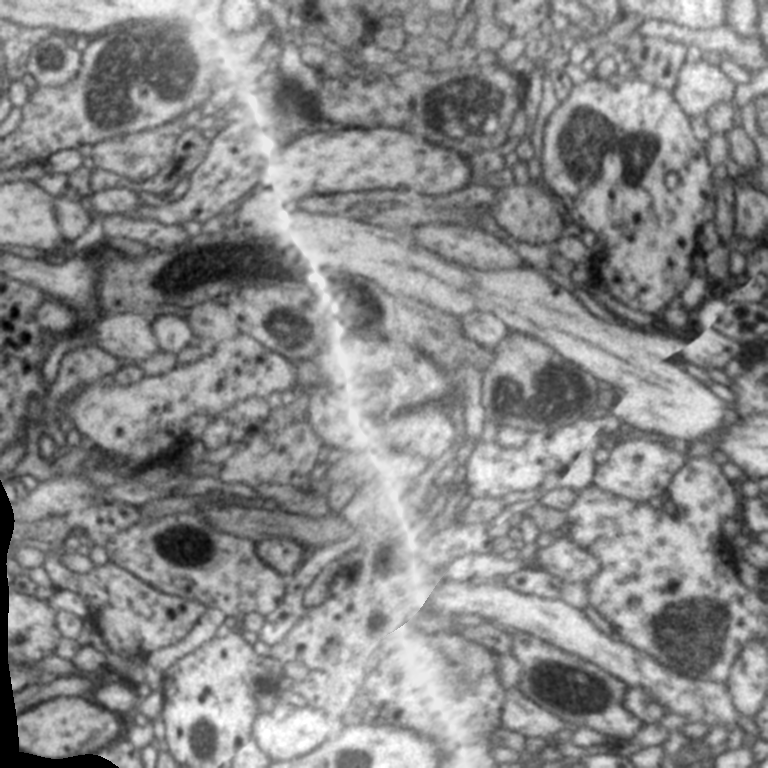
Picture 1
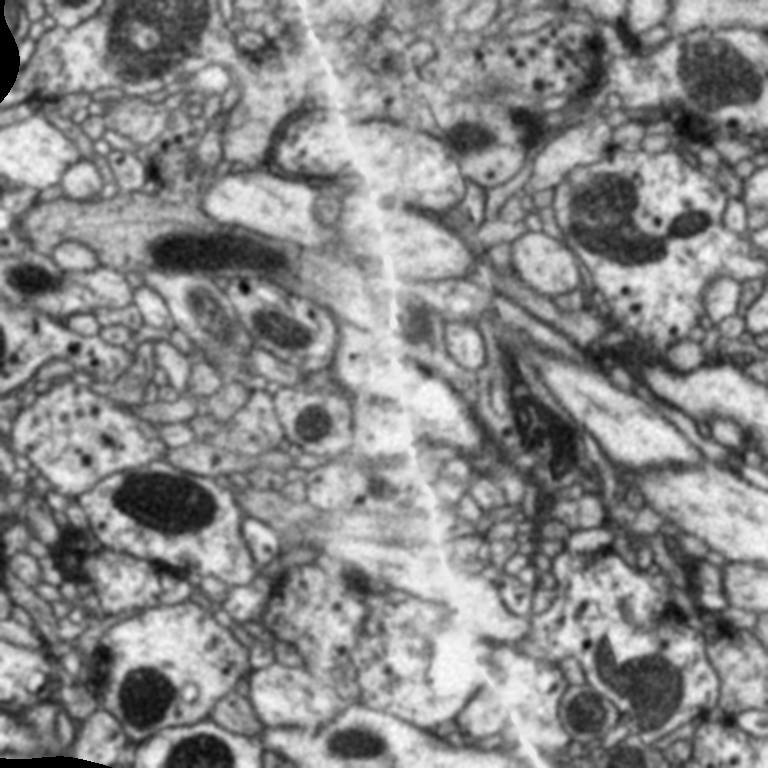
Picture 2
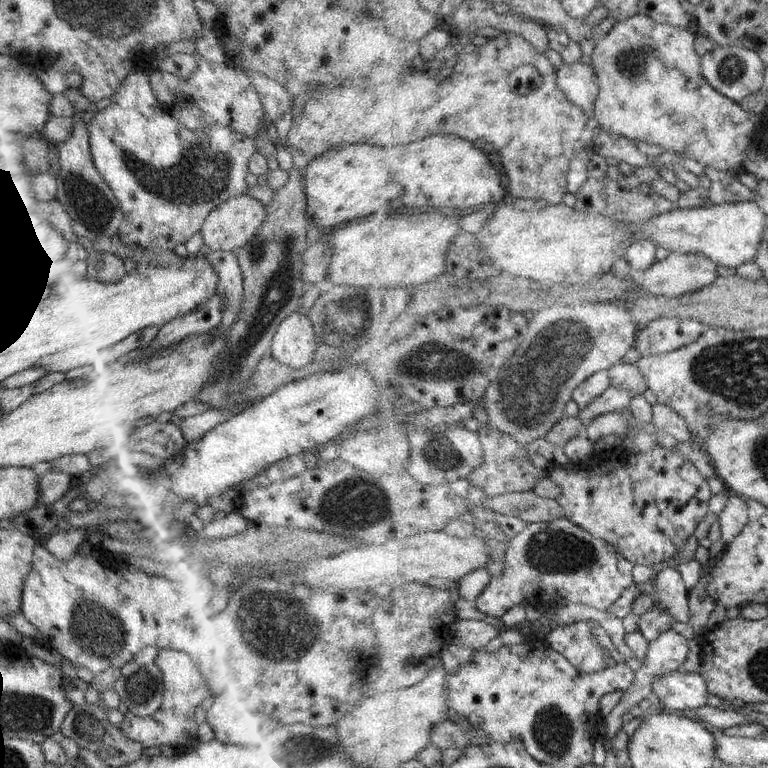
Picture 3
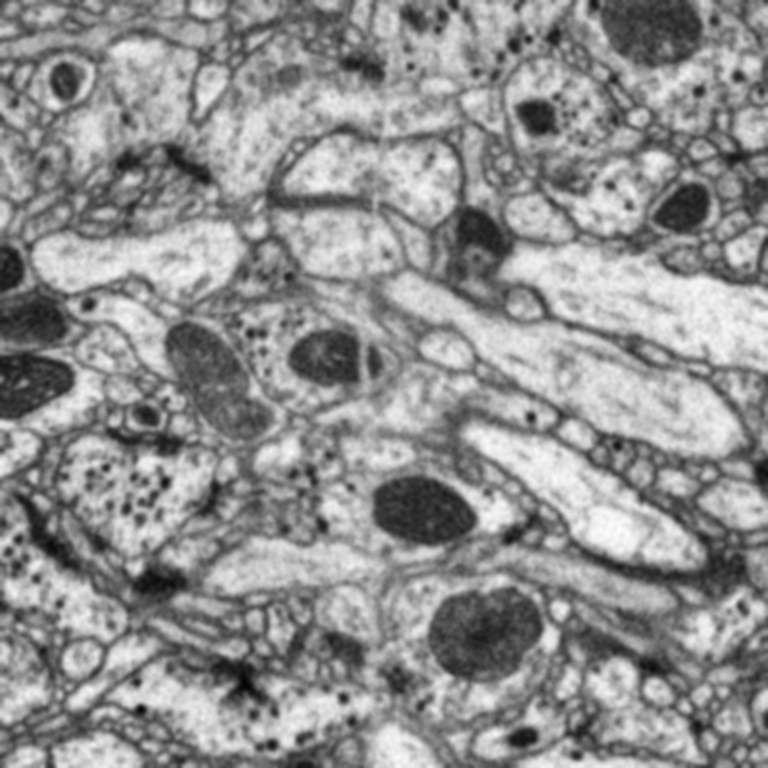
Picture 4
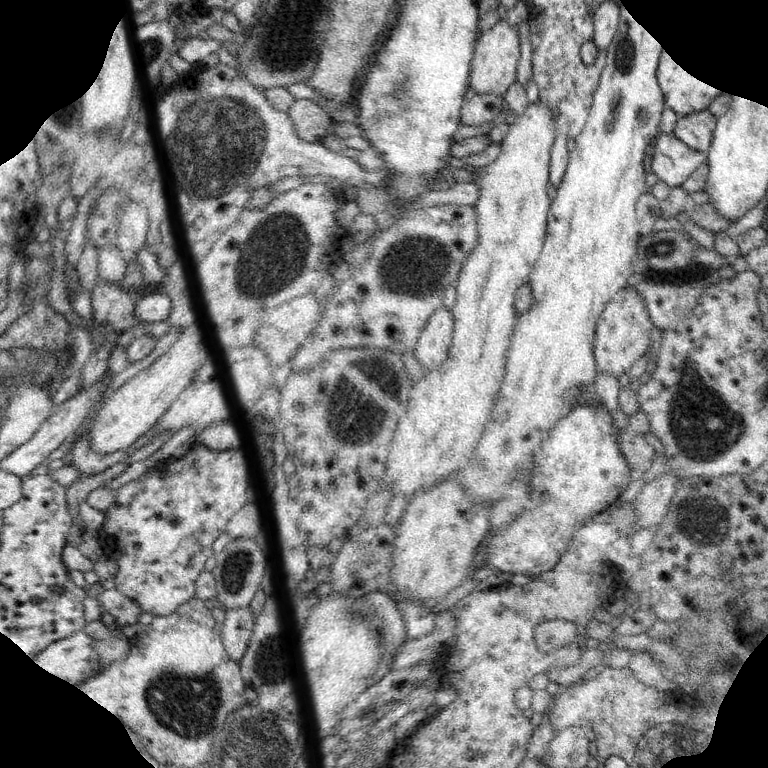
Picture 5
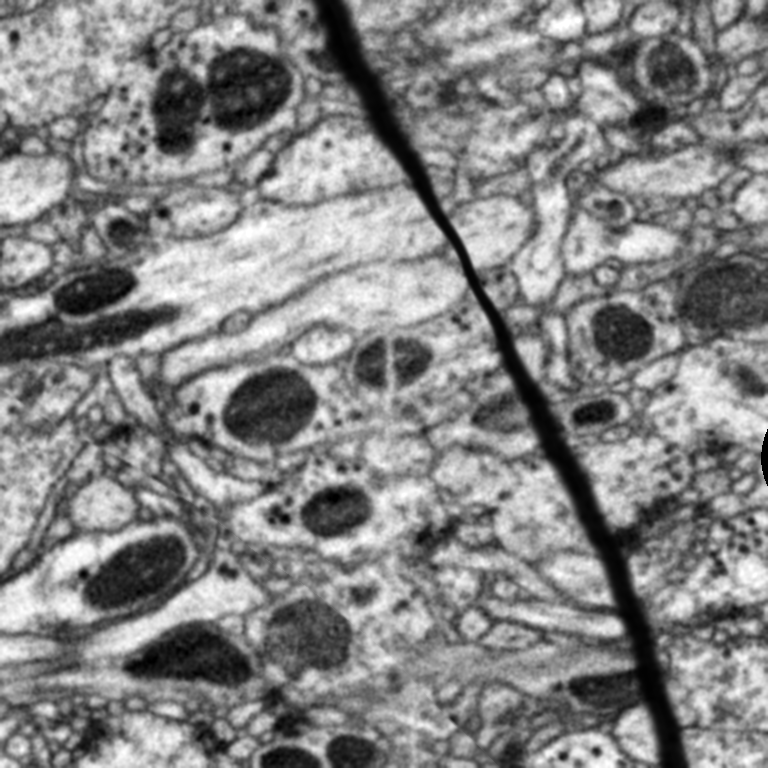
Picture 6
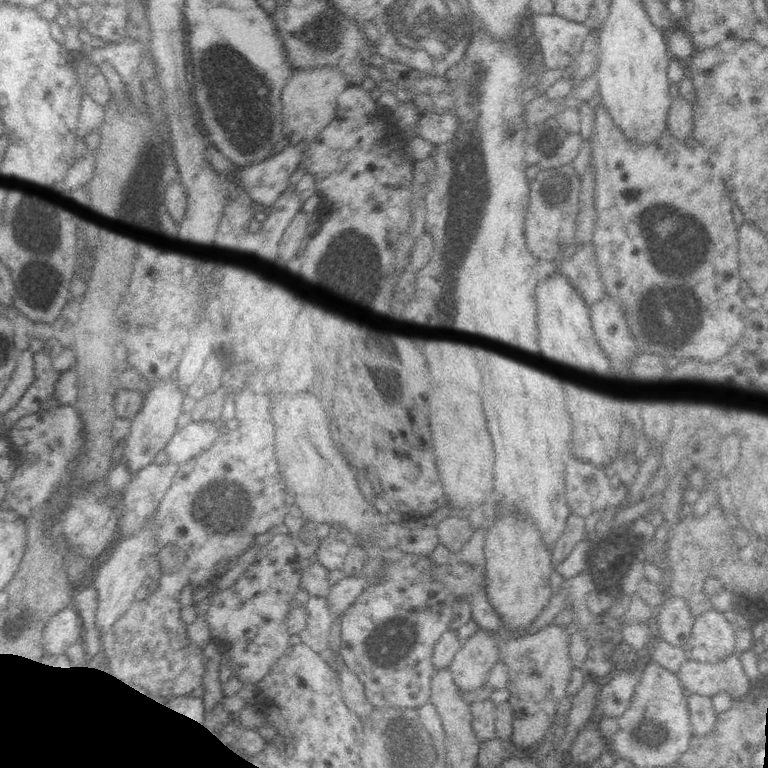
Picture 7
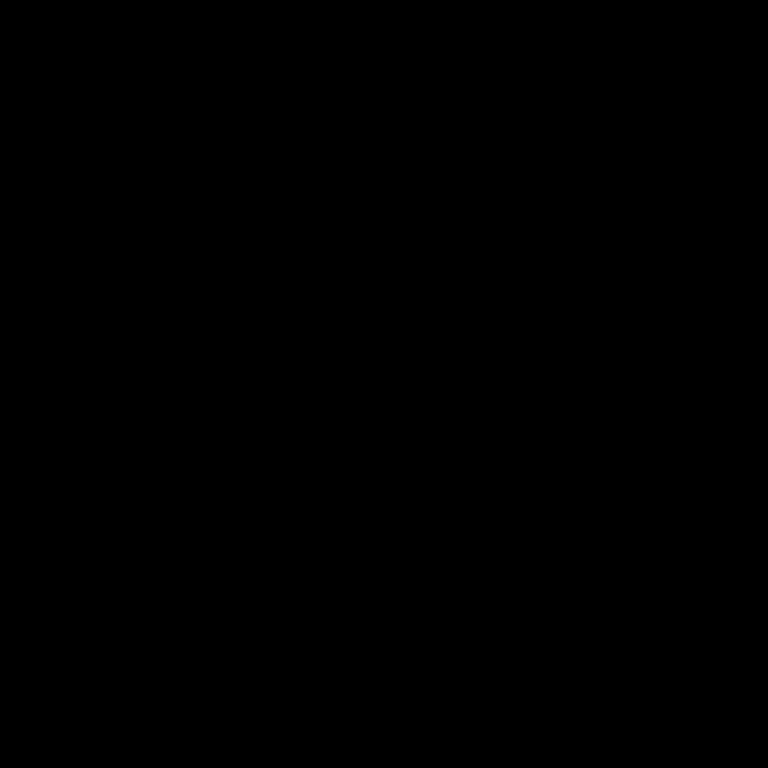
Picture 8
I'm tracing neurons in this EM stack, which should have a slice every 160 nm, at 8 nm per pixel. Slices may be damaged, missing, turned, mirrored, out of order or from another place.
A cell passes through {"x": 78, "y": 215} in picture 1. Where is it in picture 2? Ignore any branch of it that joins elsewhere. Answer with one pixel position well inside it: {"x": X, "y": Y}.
{"x": 80, "y": 182}

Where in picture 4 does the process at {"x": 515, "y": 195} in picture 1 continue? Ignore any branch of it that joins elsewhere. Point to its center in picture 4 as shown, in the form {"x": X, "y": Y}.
{"x": 532, "y": 217}

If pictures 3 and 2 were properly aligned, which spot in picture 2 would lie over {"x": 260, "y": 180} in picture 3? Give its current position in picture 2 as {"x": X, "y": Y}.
{"x": 539, "y": 218}

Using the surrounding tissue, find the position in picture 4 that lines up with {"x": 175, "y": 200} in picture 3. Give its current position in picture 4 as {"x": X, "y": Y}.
{"x": 593, "y": 199}

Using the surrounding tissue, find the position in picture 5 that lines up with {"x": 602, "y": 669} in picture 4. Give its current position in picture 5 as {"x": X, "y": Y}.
{"x": 256, "y": 34}

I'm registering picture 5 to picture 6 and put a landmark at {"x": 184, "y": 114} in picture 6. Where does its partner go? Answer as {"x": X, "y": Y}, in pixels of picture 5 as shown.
{"x": 715, "y": 365}

